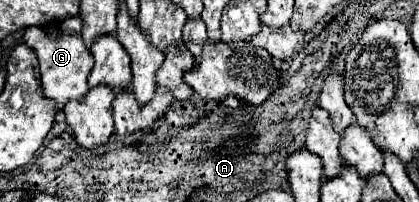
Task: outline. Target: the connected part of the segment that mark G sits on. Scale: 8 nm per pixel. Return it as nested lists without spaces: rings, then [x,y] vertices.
[[[73,16],[57,24],[55,34],[47,34],[43,28],[31,26],[25,30],[23,40],[29,48],[35,50],[41,68],[41,86],[43,94],[55,100],[57,110],[61,110],[69,100],[83,100],[87,94],[87,76],[93,68],[93,56],[81,40],[81,18]]]

